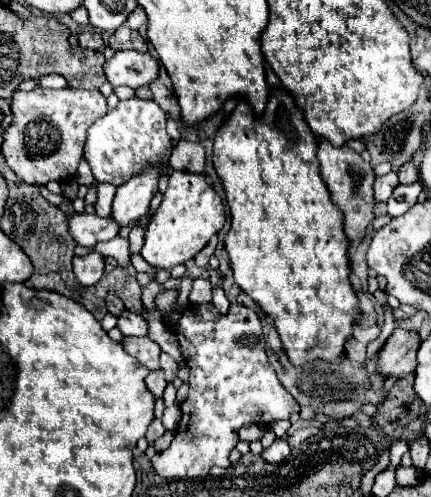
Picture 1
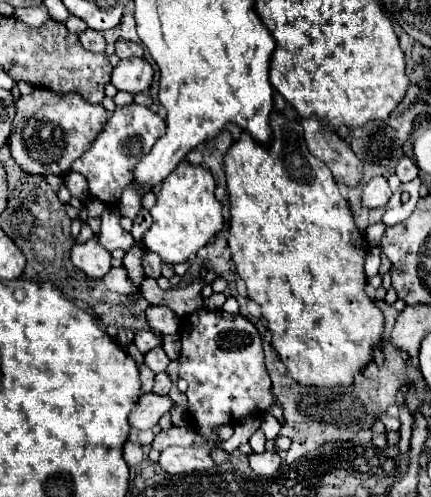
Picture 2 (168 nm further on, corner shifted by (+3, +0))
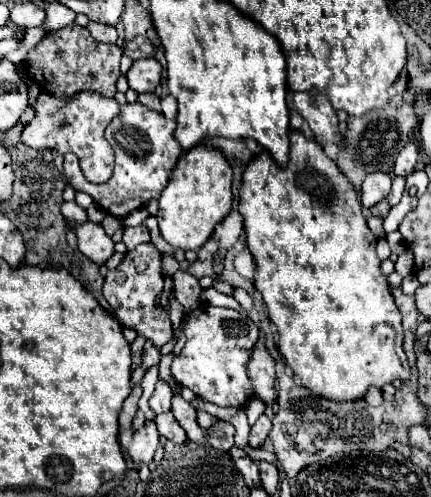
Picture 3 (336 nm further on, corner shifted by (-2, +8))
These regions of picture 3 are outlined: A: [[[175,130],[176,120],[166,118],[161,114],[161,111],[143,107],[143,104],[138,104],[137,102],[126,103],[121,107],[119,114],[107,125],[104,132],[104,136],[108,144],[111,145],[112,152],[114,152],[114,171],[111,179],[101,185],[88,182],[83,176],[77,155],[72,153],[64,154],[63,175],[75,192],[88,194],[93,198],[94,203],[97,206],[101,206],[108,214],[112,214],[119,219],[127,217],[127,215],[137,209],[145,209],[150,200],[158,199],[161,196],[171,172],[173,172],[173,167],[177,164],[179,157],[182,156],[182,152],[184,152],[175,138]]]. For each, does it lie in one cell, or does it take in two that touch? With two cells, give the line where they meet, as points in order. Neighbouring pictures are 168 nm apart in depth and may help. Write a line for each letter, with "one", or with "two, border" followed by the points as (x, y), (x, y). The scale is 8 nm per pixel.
A: one

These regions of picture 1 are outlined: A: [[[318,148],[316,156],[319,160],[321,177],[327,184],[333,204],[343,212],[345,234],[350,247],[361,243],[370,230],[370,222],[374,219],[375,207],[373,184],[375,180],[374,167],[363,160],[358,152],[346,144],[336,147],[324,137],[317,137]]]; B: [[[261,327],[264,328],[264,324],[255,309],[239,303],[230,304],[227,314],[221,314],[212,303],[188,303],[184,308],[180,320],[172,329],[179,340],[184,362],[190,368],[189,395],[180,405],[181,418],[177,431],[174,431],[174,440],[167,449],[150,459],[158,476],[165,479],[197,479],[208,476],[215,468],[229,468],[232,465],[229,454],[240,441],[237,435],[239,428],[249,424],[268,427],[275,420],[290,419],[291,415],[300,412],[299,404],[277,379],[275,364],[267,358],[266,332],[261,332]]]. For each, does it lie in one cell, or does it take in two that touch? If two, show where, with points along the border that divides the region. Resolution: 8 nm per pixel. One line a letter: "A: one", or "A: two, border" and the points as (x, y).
A: one
B: one

